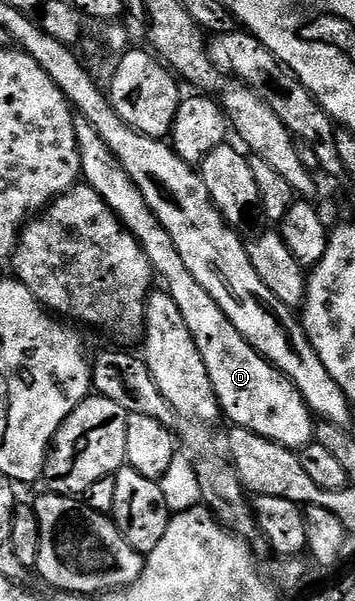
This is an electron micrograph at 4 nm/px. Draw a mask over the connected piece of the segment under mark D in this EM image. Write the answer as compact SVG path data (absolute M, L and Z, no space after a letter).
M77 117L73 120L75 141L79 149L81 162L81 179L97 193L118 217L125 227L137 238L137 244L149 258L156 278L163 282L171 301L179 305L179 313L183 313L183 322L191 337L195 337L195 345L199 345L199 354L203 357L203 365L207 365L207 373L211 377L211 385L215 389L215 397L221 406L222 416L234 427L242 427L256 435L267 437L285 447L300 449L315 439L315 419L305 404L305 398L298 393L295 385L286 375L282 375L272 363L267 362L251 344L231 325L229 318L215 305L215 297L191 277L187 265L183 265L183 257L175 249L175 241L171 241L171 233L159 225L151 205L139 193L139 185L131 181L127 169L107 149L107 141L99 137L99 132L91 125L91 121Z

